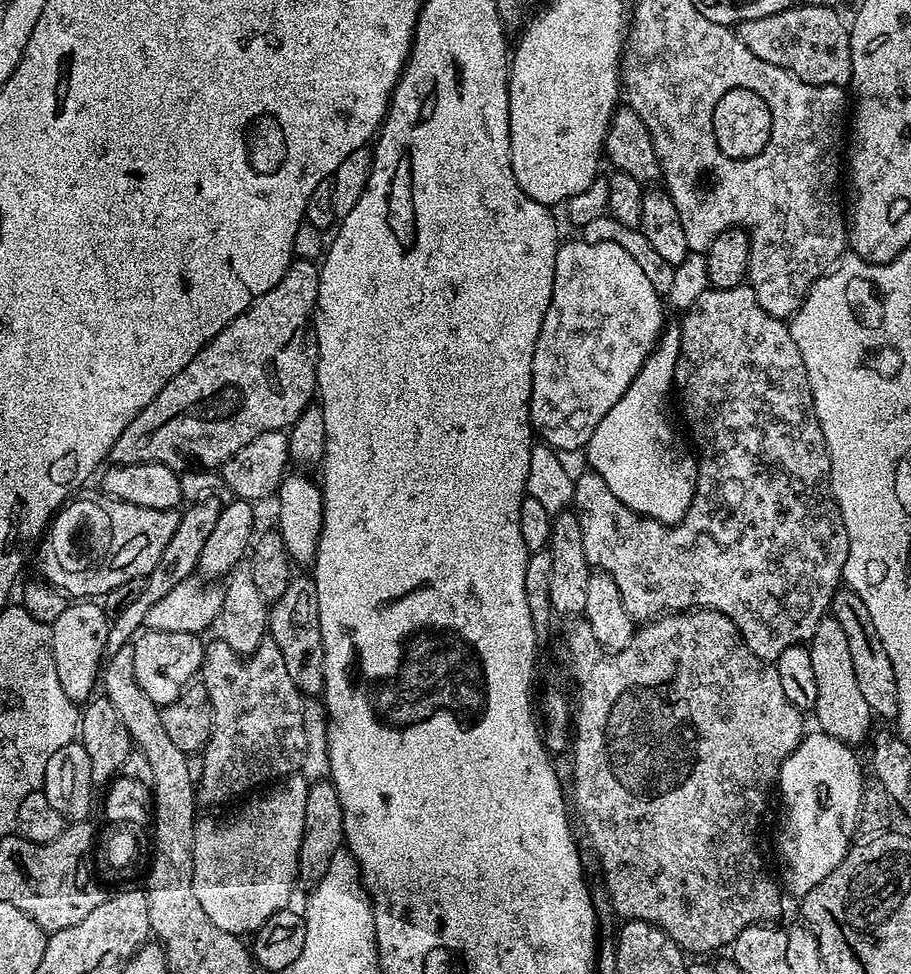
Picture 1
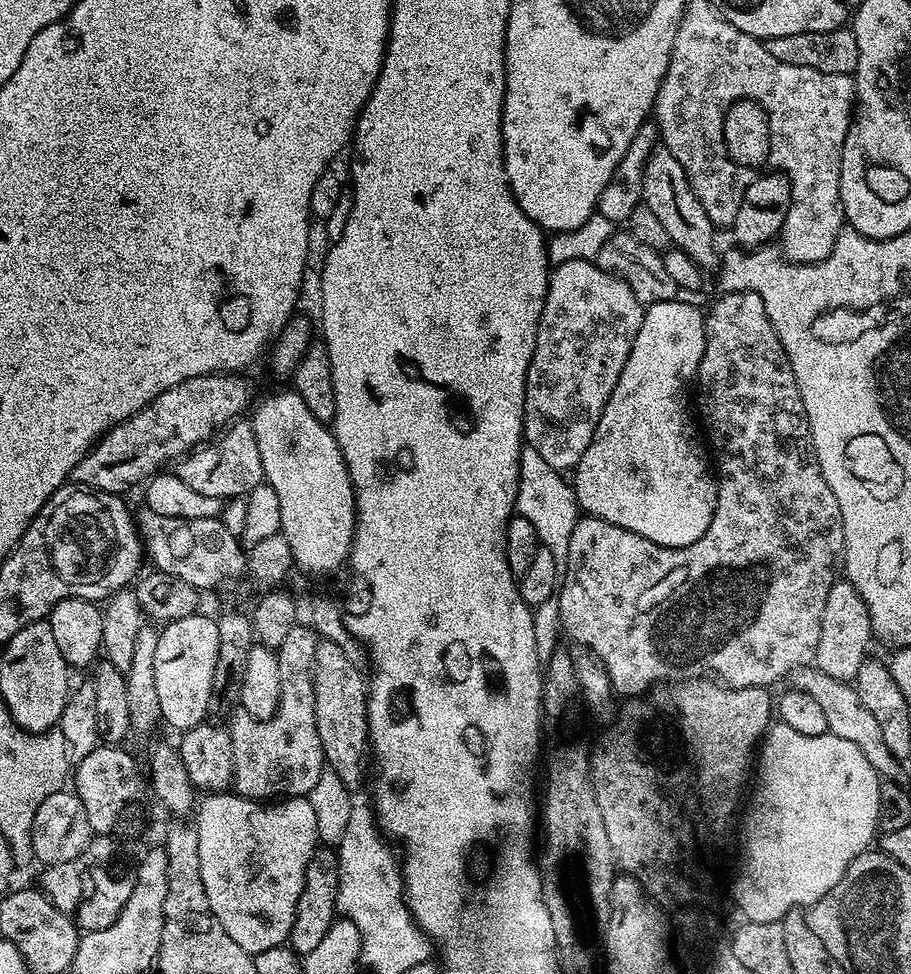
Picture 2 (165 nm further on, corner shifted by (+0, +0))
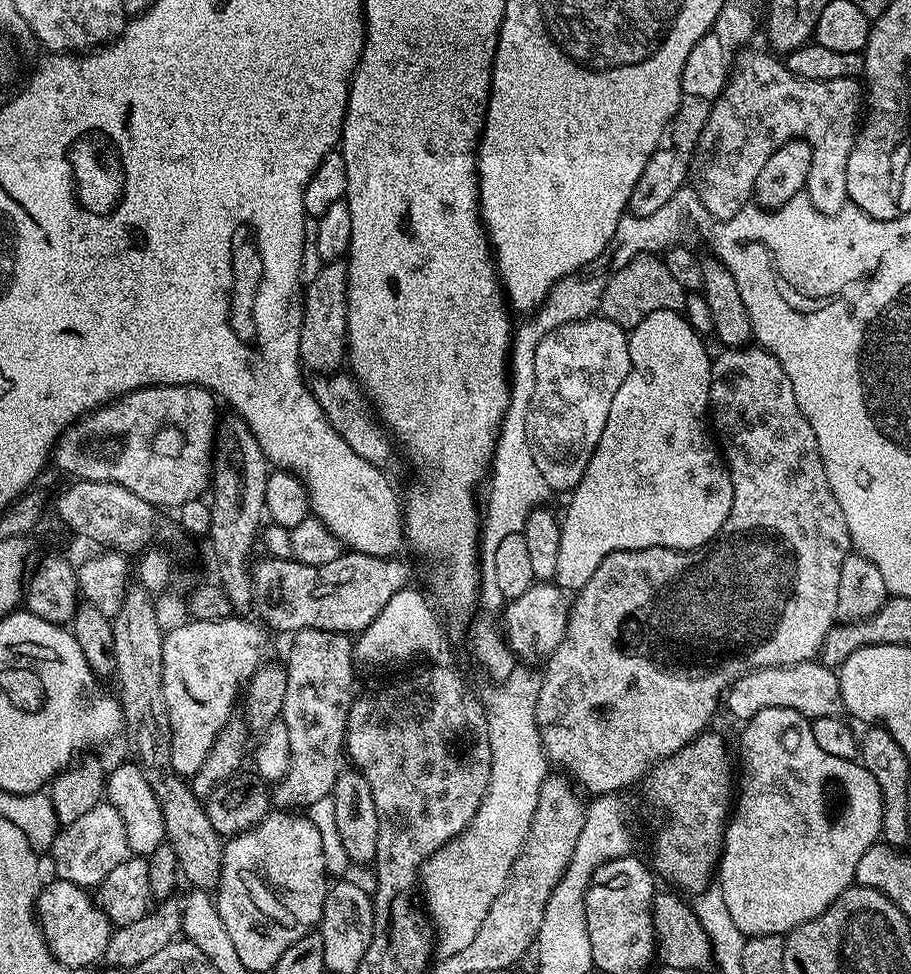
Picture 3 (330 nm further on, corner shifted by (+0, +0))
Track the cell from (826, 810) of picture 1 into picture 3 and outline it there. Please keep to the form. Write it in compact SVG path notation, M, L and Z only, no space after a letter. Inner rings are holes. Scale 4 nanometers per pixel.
M789 708L758 710L758 714L754 714L754 718L750 718L743 728L744 733L740 736L740 764L738 760L738 791L734 796L734 807L728 818L723 851L720 853L718 889L726 909L730 910L730 917L733 918L735 926L738 926L745 937L779 936L785 931L780 925L780 916L788 916L788 912L808 912L808 908L816 904L816 900L808 900L808 896L820 896L820 892L824 892L824 896L828 896L824 904L830 907L844 891L853 887L862 854L866 854L868 847L881 839L882 794L878 790L878 782L874 782L874 774L870 774L870 770L866 770L859 759L834 758L834 754L826 754L826 750L821 750L818 742L814 742L812 720L794 710ZM780 784L792 784L792 788L788 788L792 796L788 796L788 792L780 792Z

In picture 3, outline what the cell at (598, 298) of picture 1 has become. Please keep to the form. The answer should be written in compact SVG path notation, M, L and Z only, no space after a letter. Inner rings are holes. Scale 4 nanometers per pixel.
M593 314L586 320L575 320L548 332L534 350L534 396L526 410L526 442L542 478L546 478L553 493L571 493L582 478L602 430L606 430L606 417L610 415L610 402L618 394L618 386L632 375L629 333L622 326L607 320L602 314Z

